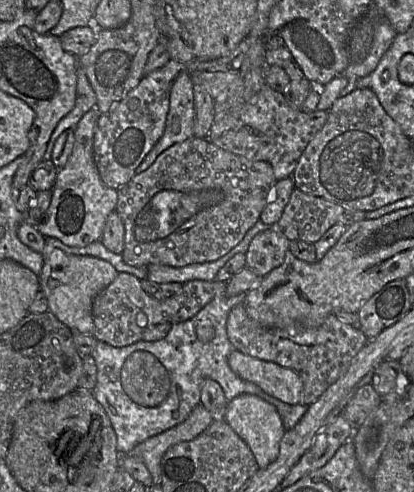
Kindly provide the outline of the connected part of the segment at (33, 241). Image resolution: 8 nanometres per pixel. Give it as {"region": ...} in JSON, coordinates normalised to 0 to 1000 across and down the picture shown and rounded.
{"region":[[[53,451],[41,476],[53,494],[104,520],[104,545],[92,565],[97,587],[114,604],[118,632],[155,657],[174,677],[188,673],[225,679],[225,608],[278,569],[287,553],[251,526],[217,518],[162,516],[147,506],[114,496],[109,480],[75,451]]]}

